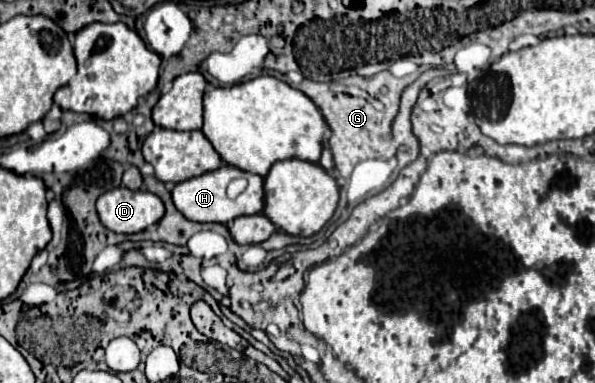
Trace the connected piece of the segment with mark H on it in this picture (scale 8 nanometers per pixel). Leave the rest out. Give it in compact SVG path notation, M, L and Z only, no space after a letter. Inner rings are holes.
M222 165L216 171L210 171L210 173L204 173L204 175L198 175L198 177L192 177L188 181L178 183L172 189L172 199L174 199L176 209L186 219L190 219L190 221L198 221L198 223L224 223L226 225L226 223L234 221L236 217L256 215L256 213L262 211L262 207L264 207L264 179L260 175L252 175L252 173L240 171L236 167L230 167L230 165ZM238 177L244 177L248 181L246 191L240 193L236 199L226 199L228 183L232 179L238 179Z

